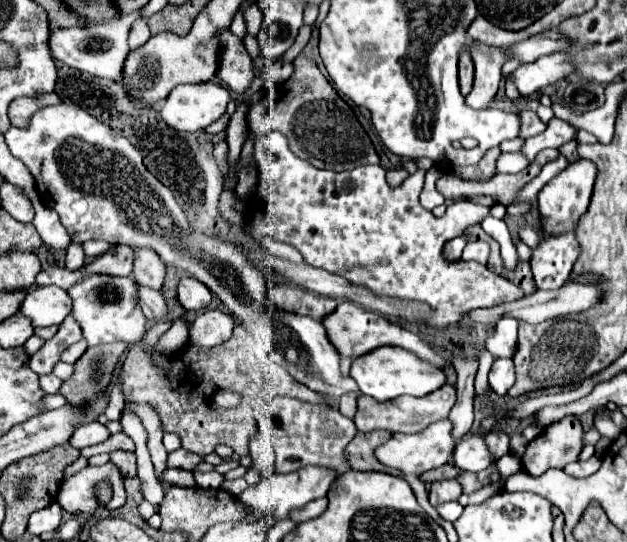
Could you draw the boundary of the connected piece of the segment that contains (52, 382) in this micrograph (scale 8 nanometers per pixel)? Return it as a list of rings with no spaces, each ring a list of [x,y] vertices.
[[[48,374],[48,376],[40,376],[40,388],[46,392],[46,394],[56,394],[62,386],[62,380],[56,378],[54,374]]]

